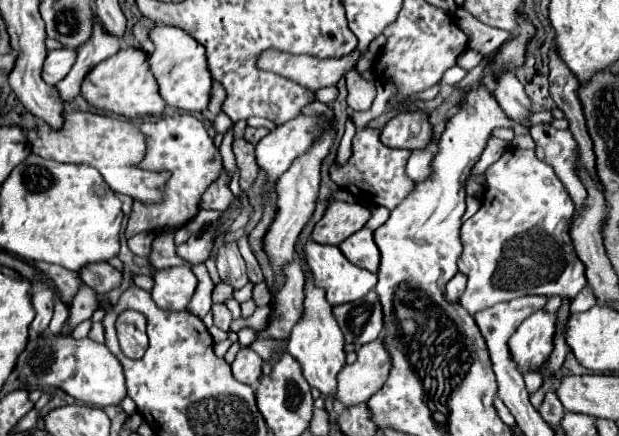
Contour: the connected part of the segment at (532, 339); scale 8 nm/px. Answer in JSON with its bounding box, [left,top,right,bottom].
[508,310,556,370]

